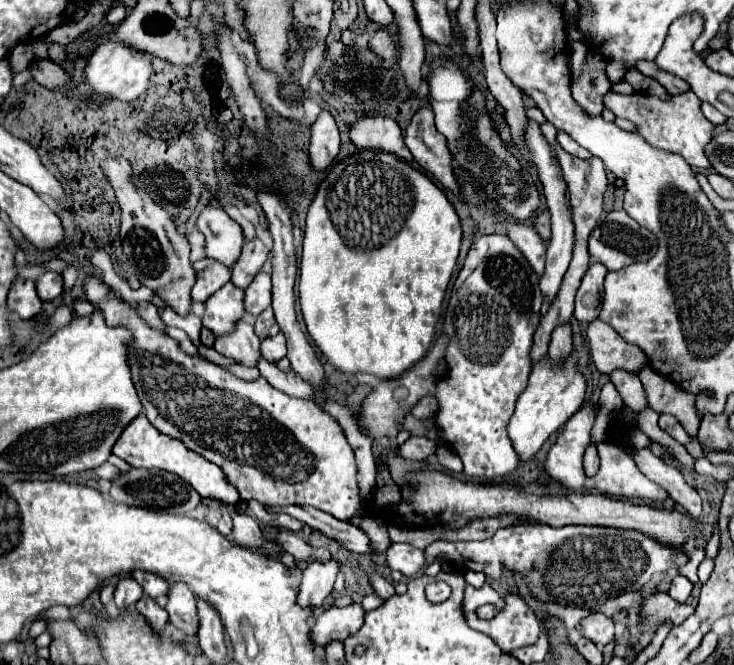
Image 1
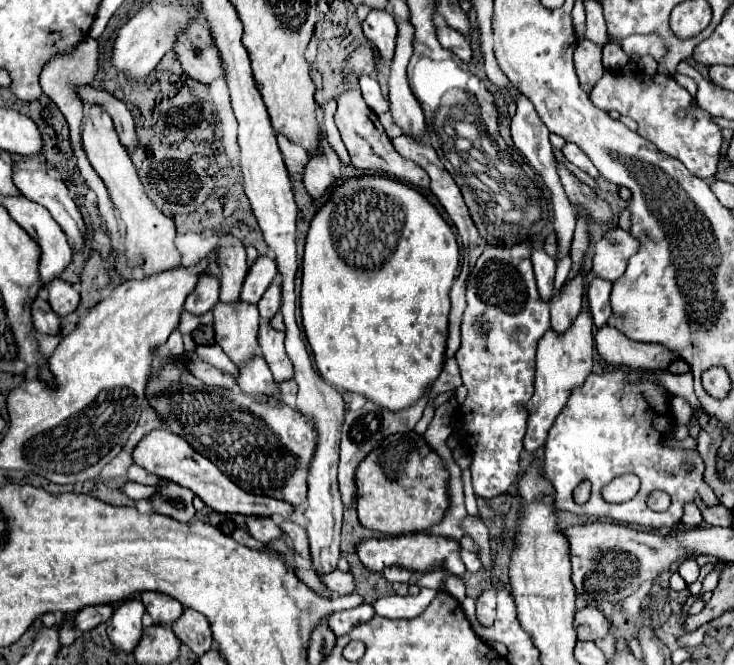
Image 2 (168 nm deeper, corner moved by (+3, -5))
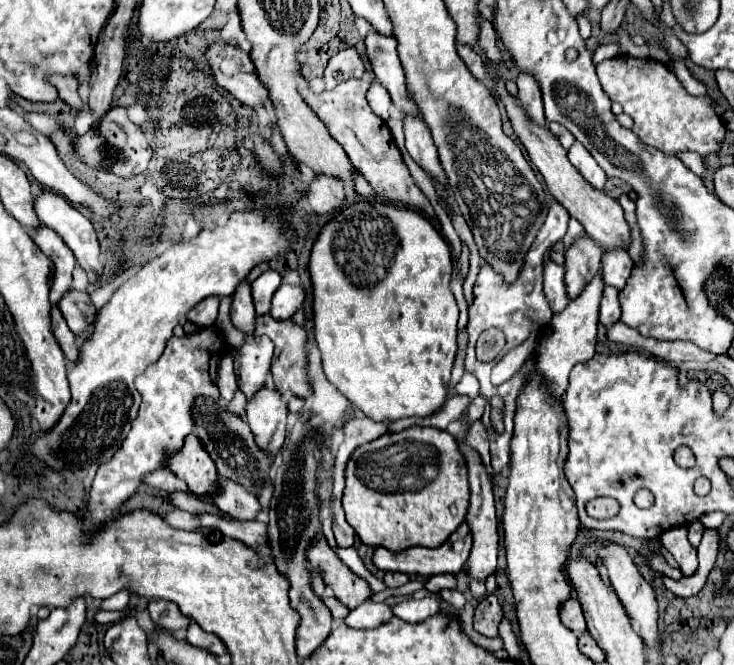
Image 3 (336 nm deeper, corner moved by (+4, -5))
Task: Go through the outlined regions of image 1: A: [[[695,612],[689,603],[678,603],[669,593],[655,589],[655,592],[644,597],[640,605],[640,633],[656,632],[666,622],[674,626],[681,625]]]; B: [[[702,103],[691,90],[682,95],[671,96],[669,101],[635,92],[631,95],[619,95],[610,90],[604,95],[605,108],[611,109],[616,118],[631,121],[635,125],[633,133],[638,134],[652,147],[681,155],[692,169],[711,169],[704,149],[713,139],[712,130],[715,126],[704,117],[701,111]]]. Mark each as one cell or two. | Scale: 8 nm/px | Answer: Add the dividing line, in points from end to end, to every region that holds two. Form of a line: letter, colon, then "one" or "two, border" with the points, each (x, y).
A: one
B: one

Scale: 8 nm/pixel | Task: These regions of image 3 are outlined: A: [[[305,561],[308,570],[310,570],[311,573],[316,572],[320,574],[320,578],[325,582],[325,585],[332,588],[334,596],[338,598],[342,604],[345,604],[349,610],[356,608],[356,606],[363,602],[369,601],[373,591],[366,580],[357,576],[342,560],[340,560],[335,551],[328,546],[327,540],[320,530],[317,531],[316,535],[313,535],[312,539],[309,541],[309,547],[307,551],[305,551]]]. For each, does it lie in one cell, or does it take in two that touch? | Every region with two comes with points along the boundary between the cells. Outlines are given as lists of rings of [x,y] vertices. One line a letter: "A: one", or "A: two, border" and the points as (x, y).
A: one

